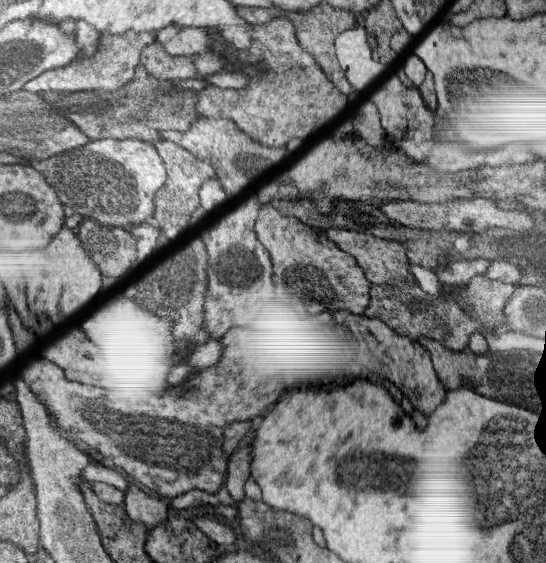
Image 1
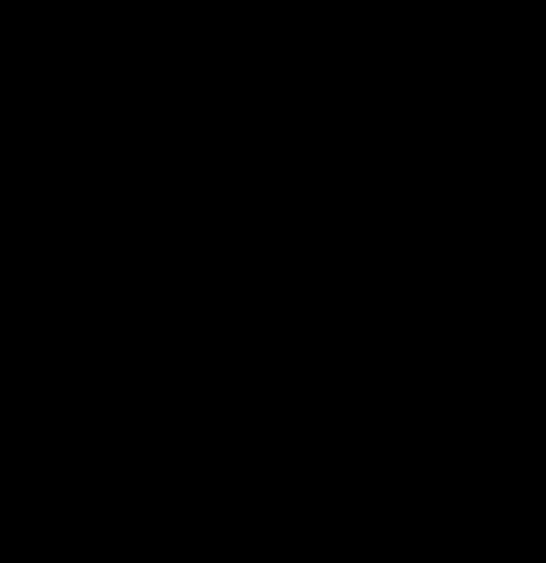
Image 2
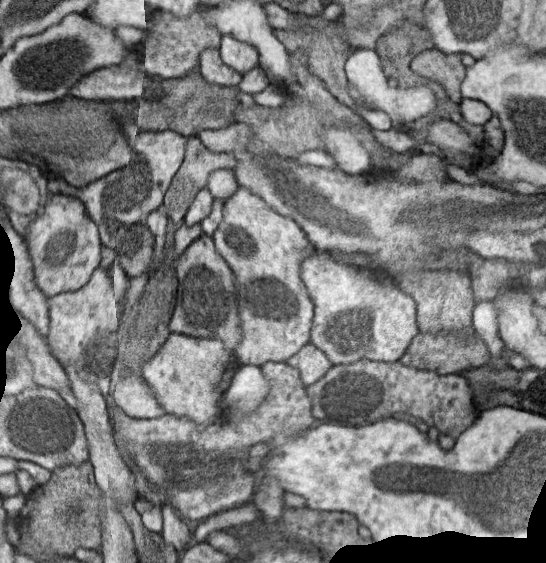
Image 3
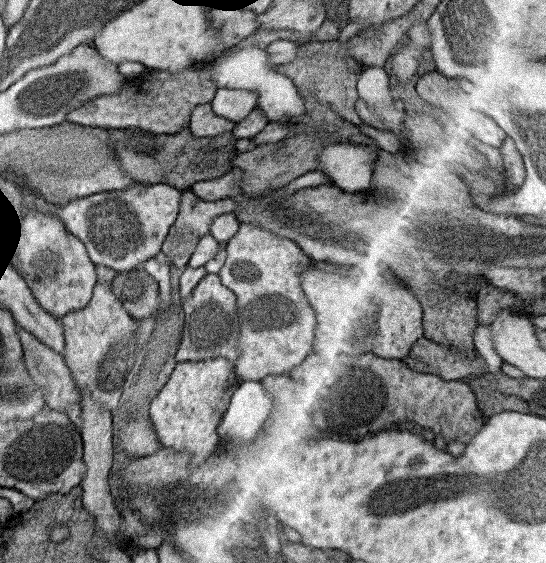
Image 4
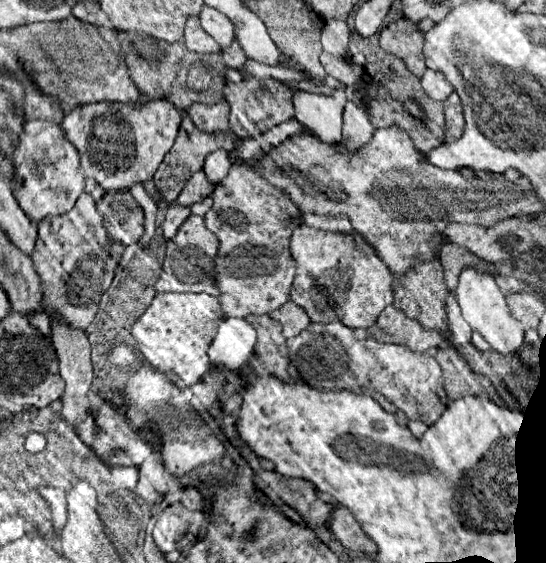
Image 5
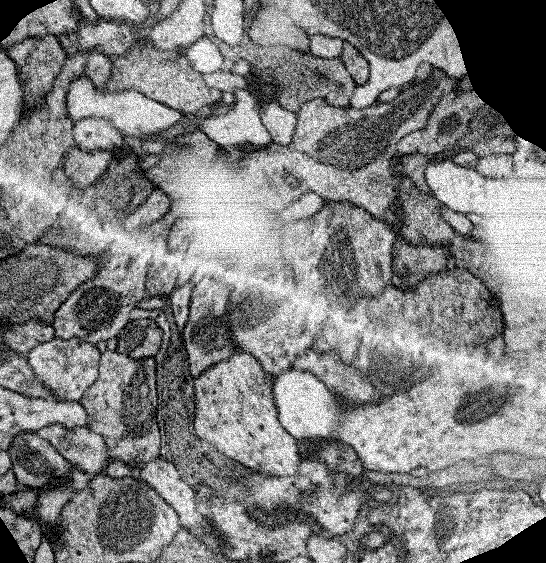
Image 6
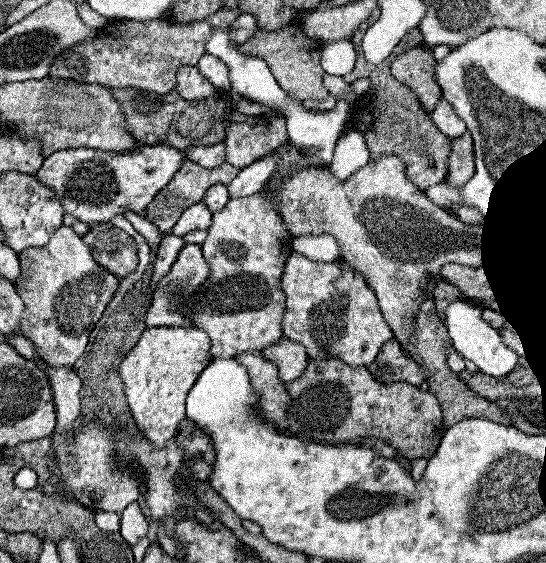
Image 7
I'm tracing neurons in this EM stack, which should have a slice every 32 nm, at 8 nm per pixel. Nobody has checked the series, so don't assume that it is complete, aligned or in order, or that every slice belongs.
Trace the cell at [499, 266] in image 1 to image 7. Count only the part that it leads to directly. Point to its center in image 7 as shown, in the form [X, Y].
[493, 319]

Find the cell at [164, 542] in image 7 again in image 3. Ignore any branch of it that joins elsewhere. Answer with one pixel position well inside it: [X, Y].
[223, 541]

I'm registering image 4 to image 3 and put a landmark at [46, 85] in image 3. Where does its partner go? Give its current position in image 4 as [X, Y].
[48, 111]

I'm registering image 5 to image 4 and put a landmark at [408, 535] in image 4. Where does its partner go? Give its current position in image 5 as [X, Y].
[371, 489]

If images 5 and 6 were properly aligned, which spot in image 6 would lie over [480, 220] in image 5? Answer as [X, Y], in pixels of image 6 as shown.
[417, 122]

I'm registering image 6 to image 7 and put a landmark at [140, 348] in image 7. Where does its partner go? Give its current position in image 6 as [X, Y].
[201, 401]

